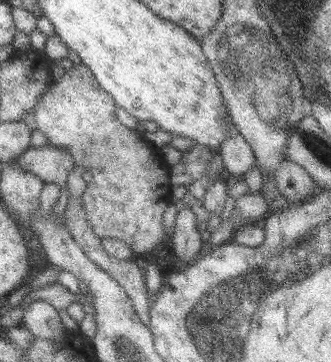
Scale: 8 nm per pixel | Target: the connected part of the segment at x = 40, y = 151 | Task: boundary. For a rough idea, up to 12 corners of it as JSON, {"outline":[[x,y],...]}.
{"outline":[[48,142],[19,165],[47,183],[66,185],[78,166],[74,153]]}

